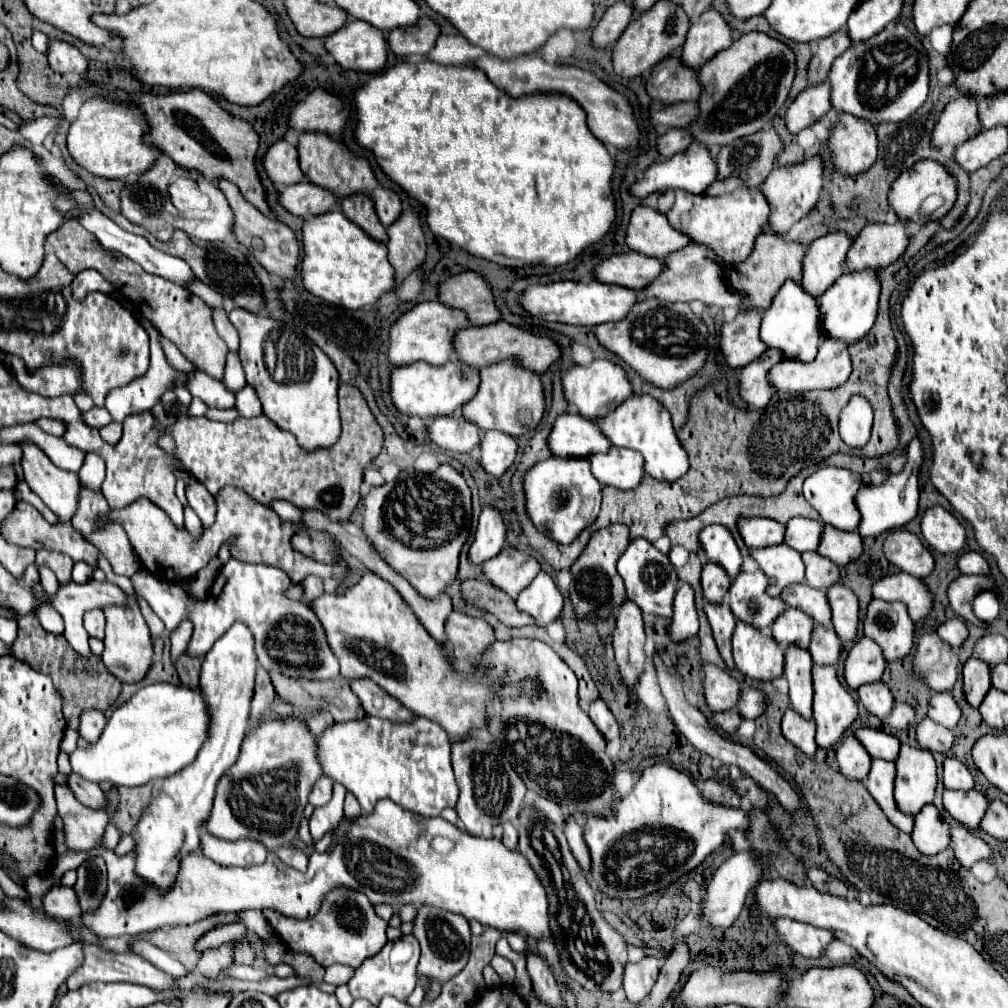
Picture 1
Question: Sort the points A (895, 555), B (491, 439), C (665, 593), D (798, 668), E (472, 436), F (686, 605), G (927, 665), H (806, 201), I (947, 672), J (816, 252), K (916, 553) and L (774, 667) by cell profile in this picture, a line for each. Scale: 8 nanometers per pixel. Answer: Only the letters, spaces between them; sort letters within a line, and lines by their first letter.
A K
B
C
D
E
F
G I
H
J
L

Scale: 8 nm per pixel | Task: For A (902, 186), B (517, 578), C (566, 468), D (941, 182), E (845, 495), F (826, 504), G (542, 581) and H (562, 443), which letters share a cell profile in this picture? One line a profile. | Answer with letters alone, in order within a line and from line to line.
A D
B
C
E F
G
H

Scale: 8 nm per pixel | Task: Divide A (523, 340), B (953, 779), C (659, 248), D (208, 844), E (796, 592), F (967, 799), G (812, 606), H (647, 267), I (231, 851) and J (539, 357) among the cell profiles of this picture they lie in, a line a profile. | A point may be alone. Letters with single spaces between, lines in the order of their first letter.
A J
B
C
D I
E G
F
H

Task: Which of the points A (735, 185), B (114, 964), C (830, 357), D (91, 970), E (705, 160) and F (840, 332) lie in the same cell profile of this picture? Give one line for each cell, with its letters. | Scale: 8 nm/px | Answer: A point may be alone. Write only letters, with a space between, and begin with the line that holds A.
A
B D
C
E
F

